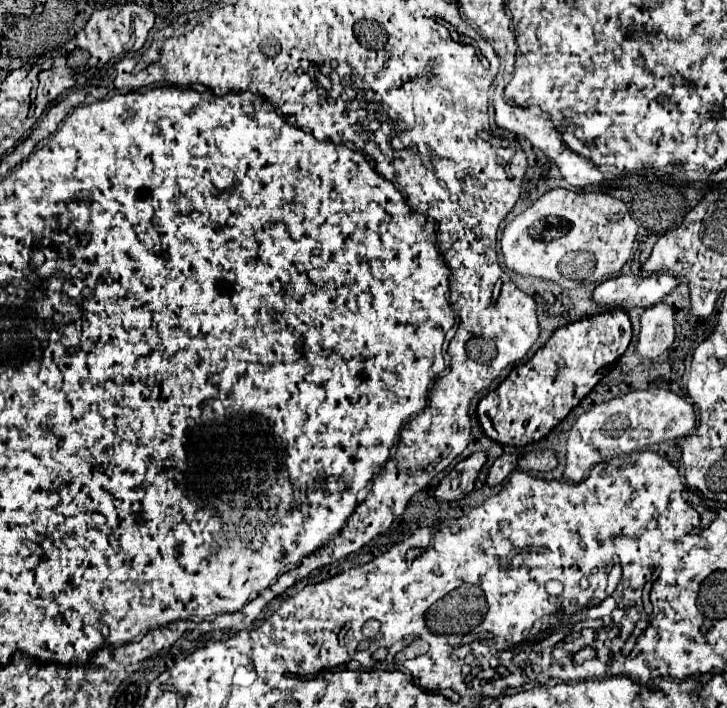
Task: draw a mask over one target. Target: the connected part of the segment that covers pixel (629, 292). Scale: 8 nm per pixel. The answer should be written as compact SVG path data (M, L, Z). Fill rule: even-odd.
M618 275L600 283L592 299L596 305L612 307L652 307L662 301L674 287L678 279L672 275L650 275L650 277L628 277Z

